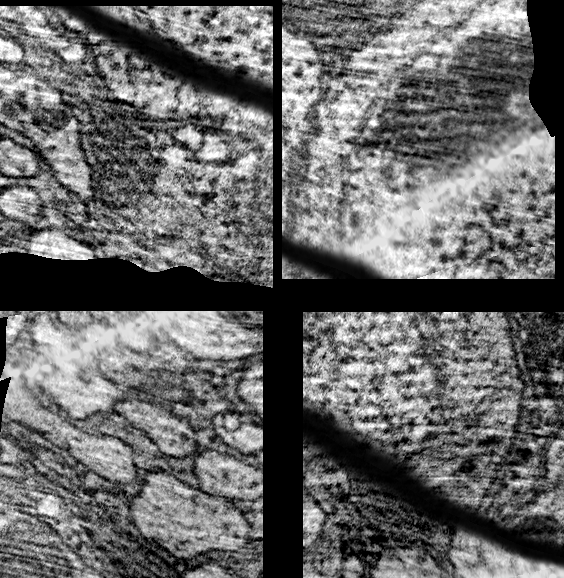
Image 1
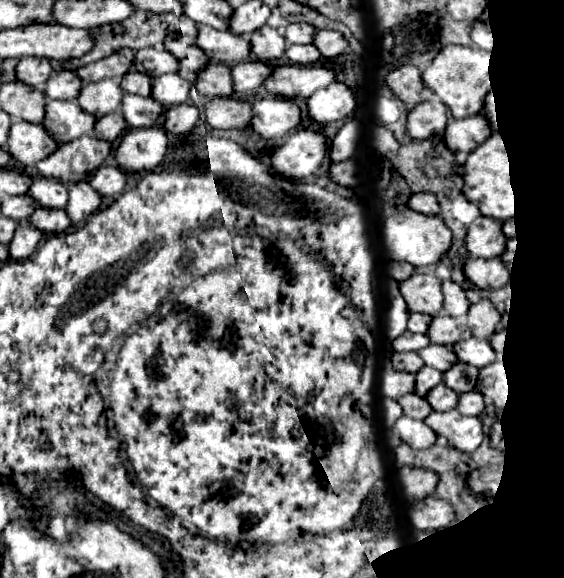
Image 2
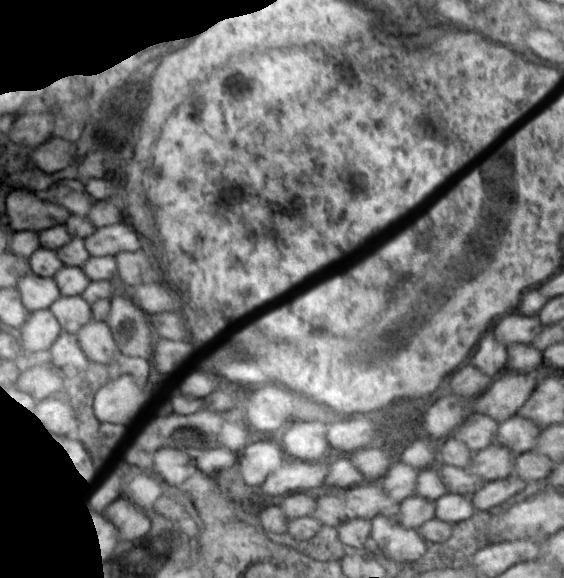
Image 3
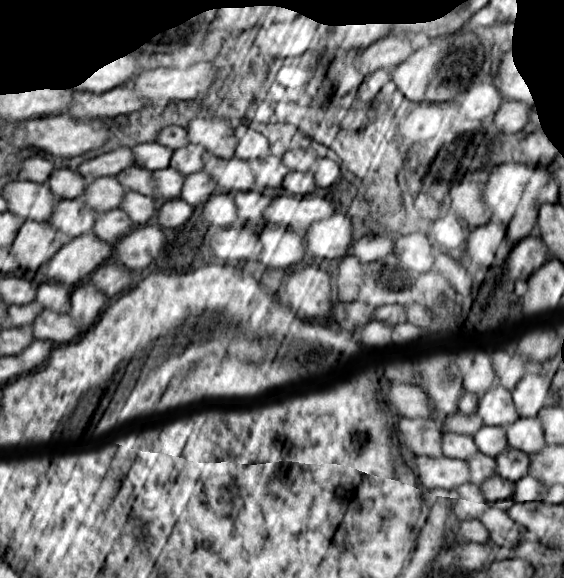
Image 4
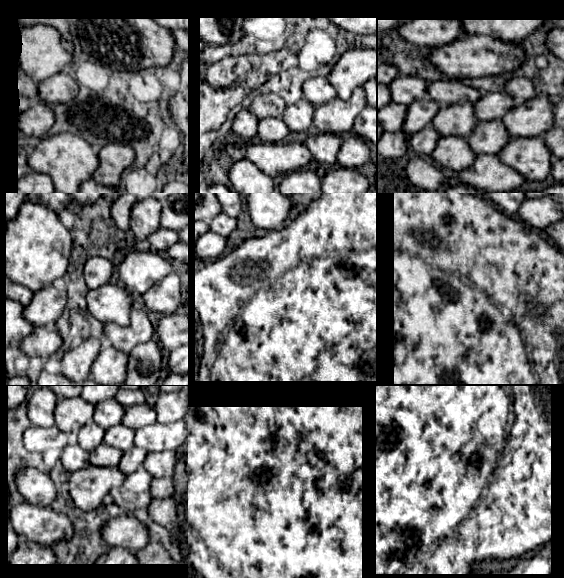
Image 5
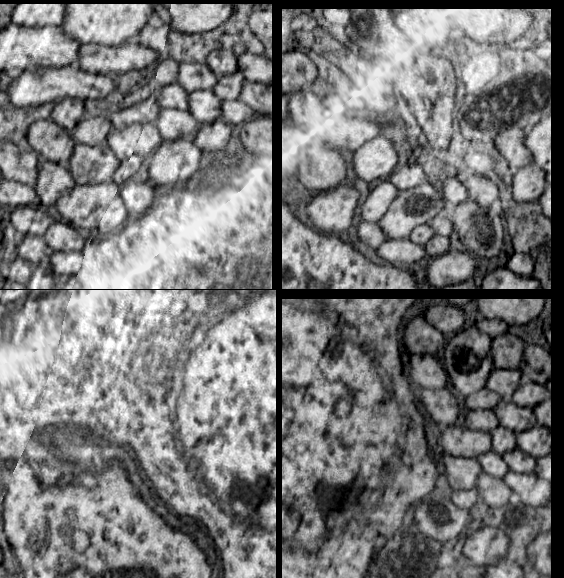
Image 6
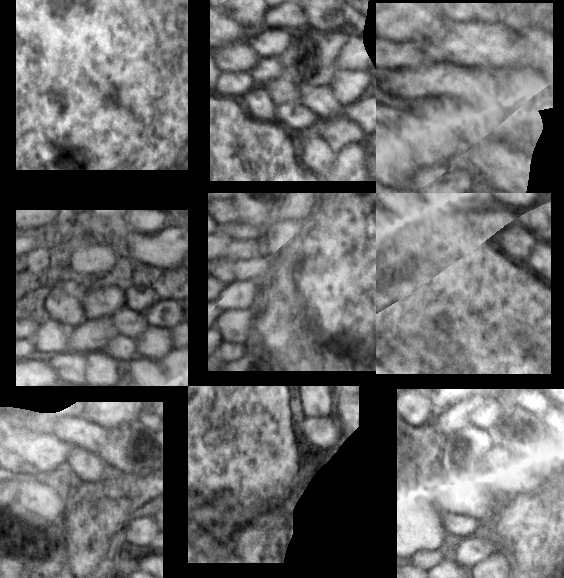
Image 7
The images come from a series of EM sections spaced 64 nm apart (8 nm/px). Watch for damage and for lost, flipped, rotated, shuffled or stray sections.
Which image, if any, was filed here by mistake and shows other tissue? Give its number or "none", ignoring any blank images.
1

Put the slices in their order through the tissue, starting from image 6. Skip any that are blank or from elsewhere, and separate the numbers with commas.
6, 7, 2, 4, 3, 5

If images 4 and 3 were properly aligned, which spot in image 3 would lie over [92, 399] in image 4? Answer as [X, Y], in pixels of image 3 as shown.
[472, 268]

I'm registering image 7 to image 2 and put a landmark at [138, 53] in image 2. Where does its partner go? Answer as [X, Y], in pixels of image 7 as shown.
[176, 303]

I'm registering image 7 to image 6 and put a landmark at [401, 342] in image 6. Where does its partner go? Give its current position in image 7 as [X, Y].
[520, 574]

